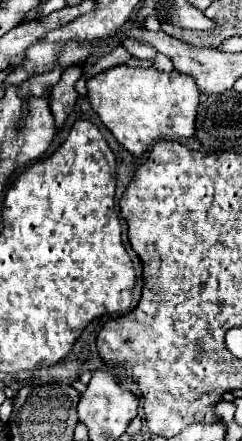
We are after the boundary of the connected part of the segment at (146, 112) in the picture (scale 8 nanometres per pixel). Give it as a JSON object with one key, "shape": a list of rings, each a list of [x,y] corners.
{"shape":[[[114,66],[92,76],[86,82],[88,100],[102,120],[102,124],[114,134],[114,138],[132,154],[144,154],[150,144],[162,138],[188,138],[196,122],[196,108],[200,102],[198,86],[188,74],[160,72],[156,68],[128,68]]]}

